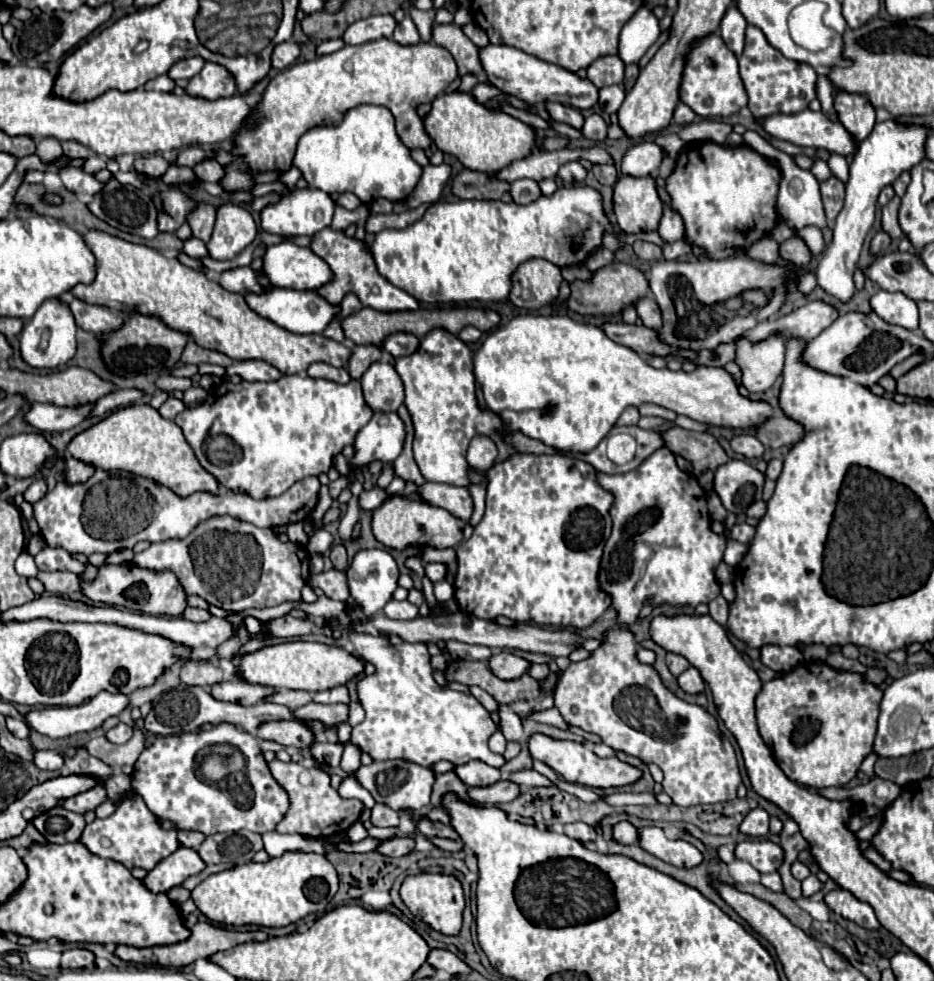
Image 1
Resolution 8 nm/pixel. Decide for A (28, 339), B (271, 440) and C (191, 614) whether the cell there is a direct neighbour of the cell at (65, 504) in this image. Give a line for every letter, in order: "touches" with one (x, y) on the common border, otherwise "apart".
A: apart
B: touches (268, 497)
C: apart

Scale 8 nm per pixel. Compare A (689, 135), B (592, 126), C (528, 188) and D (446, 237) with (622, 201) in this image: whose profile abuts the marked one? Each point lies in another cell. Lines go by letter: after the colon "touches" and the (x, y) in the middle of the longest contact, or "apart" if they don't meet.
A: apart
B: apart
C: apart
D: touches (616, 225)

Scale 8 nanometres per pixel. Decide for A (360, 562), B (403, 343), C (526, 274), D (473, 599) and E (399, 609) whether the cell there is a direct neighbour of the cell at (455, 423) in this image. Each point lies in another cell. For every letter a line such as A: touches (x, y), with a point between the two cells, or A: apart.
A: apart
B: touches (410, 353)
C: apart
D: touches (485, 499)
E: apart

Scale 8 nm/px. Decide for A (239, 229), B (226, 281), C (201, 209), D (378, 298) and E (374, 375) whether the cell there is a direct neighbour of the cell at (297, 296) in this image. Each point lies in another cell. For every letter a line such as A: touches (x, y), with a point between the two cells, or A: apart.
A: apart
B: touches (253, 292)
C: apart
D: touches (325, 299)
E: apart

